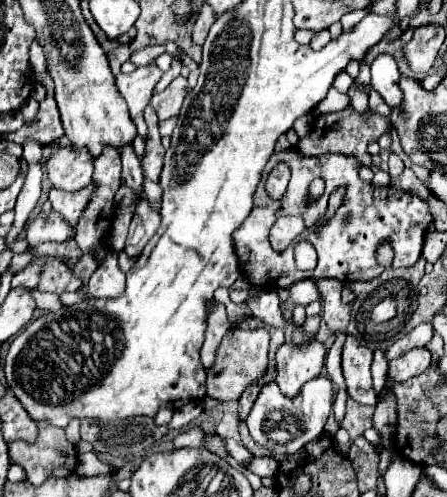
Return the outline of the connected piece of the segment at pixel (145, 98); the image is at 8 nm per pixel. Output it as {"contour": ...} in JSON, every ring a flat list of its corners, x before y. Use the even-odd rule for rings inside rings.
{"contour":[[147,65,147,67,137,67,133,73,123,75,119,73,115,79,119,95,125,99,129,107,129,115,133,123,137,125,143,141,147,139,147,125,143,121,143,109,151,101,153,87,161,79,161,69,157,65]]}

